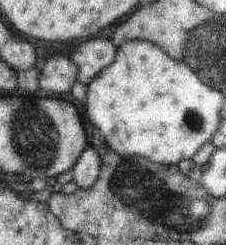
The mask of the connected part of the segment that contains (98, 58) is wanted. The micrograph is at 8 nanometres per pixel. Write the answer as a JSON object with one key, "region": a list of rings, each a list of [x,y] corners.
{"region":[[[92,38],[82,42],[69,59],[77,66],[77,81],[88,84],[100,71],[110,67],[118,56],[118,47],[109,39]]]}

